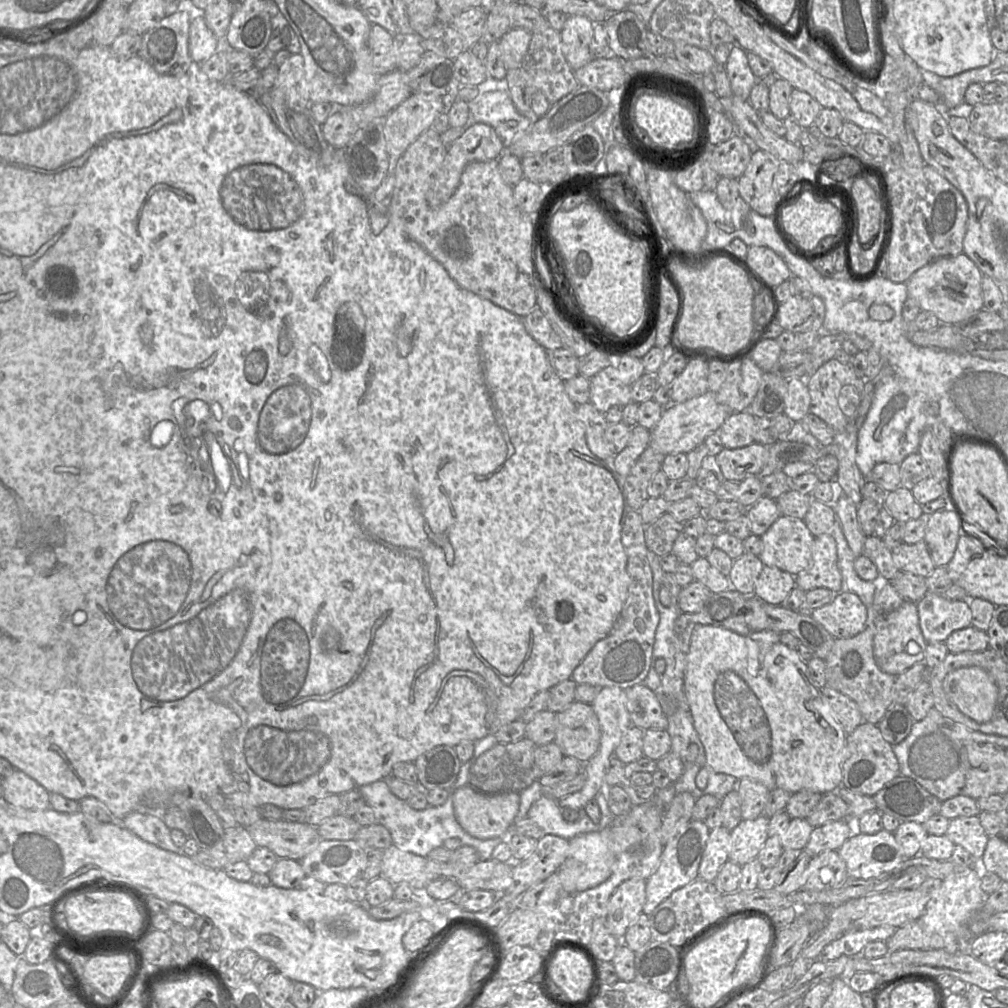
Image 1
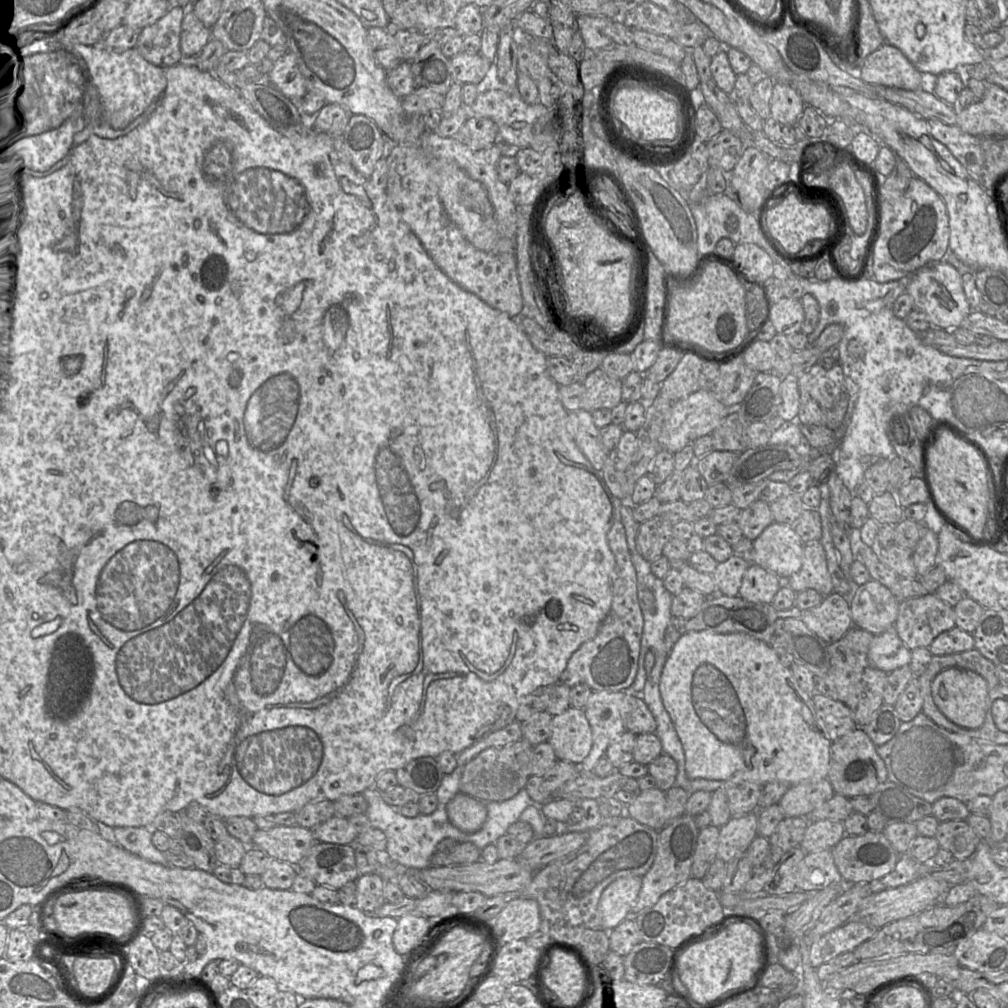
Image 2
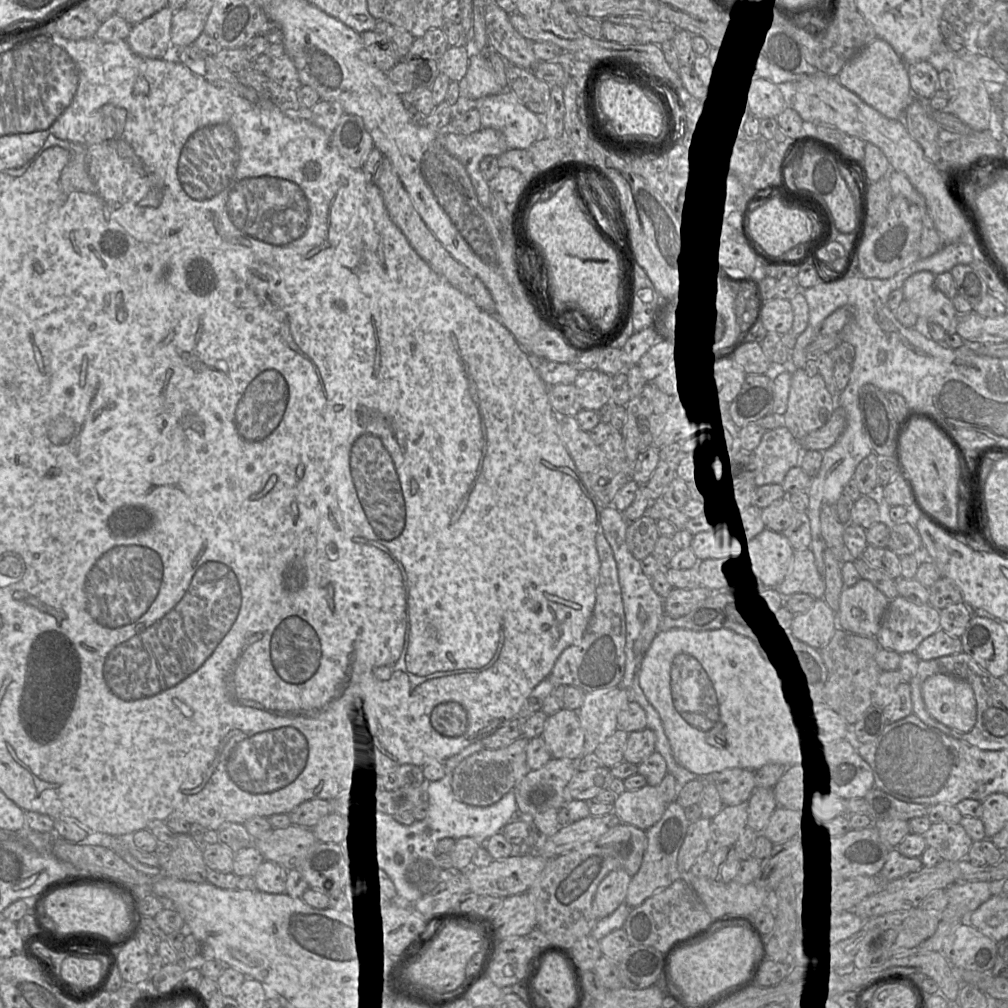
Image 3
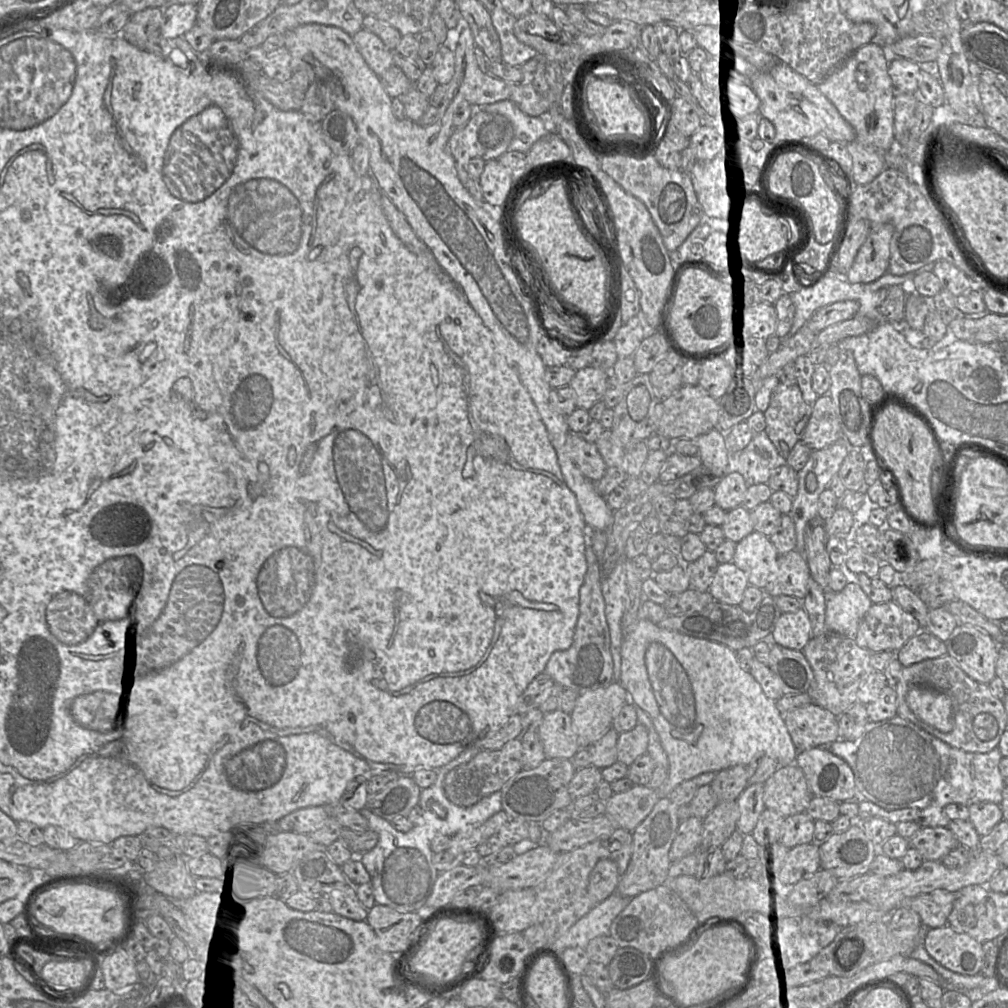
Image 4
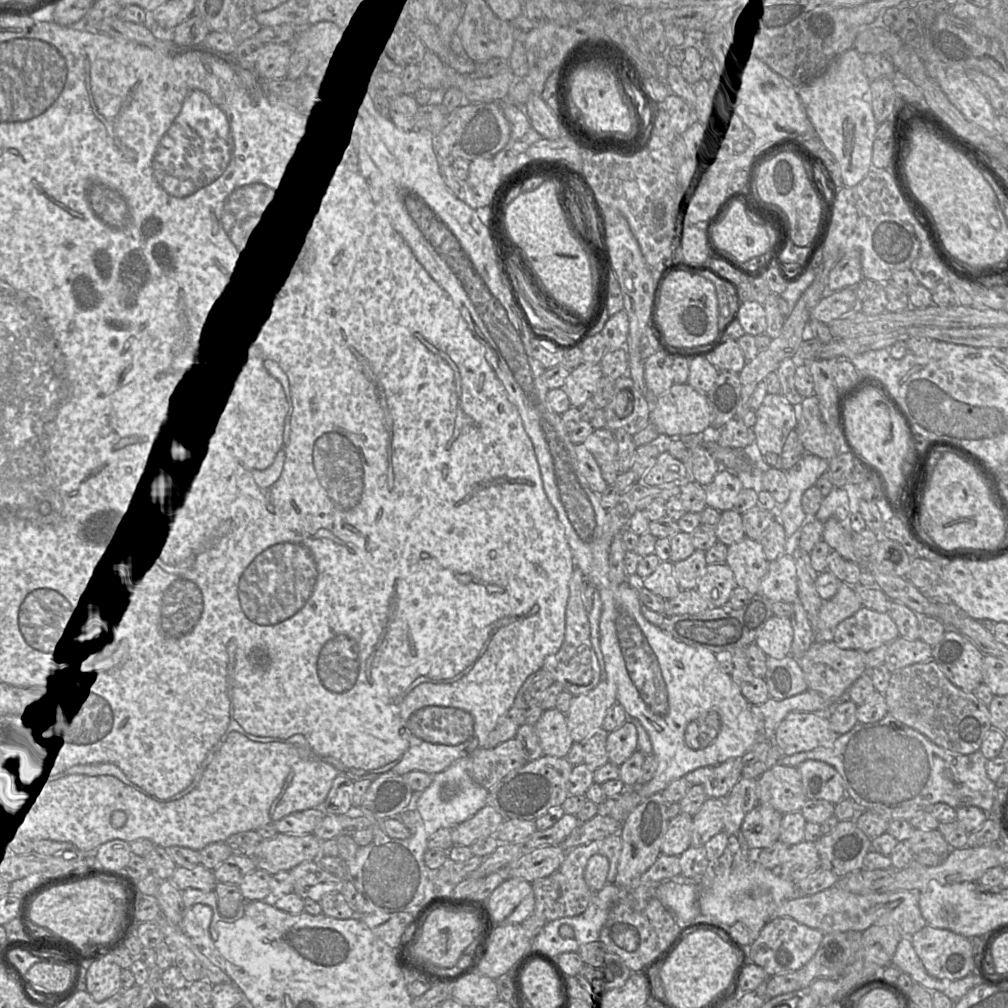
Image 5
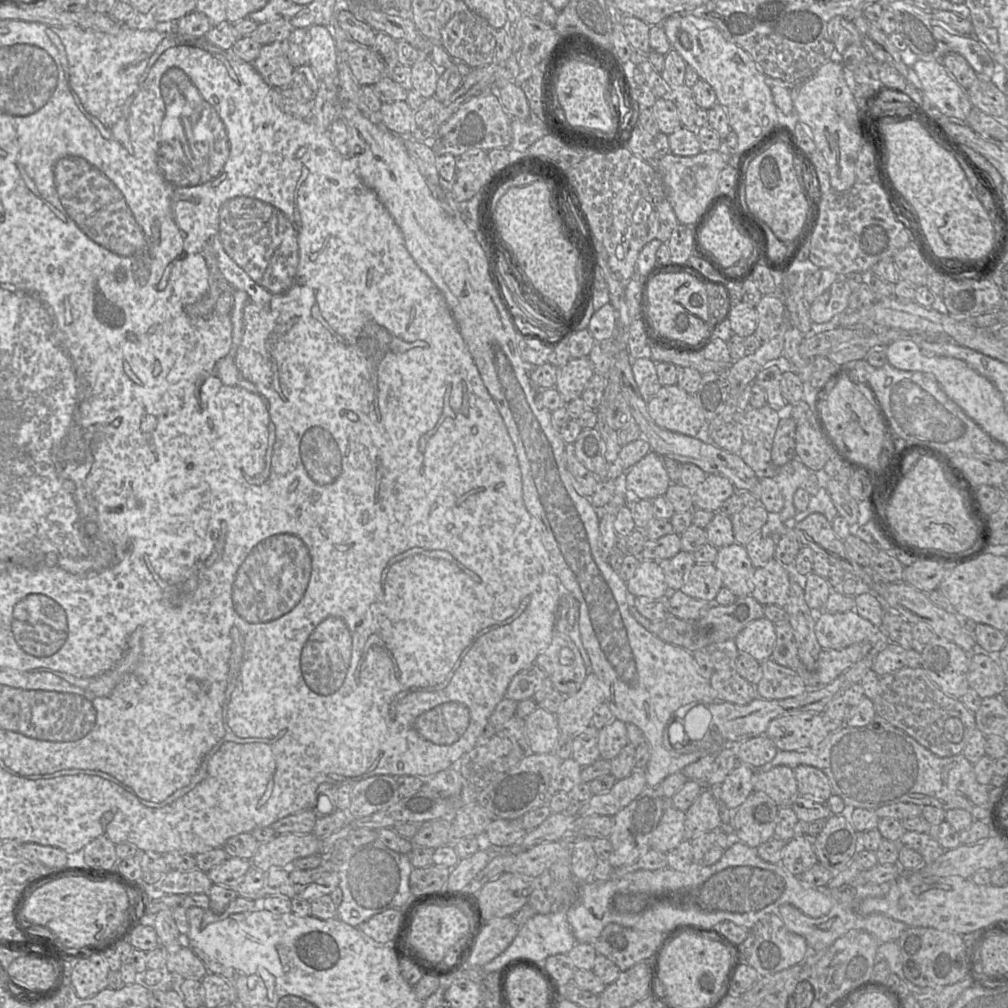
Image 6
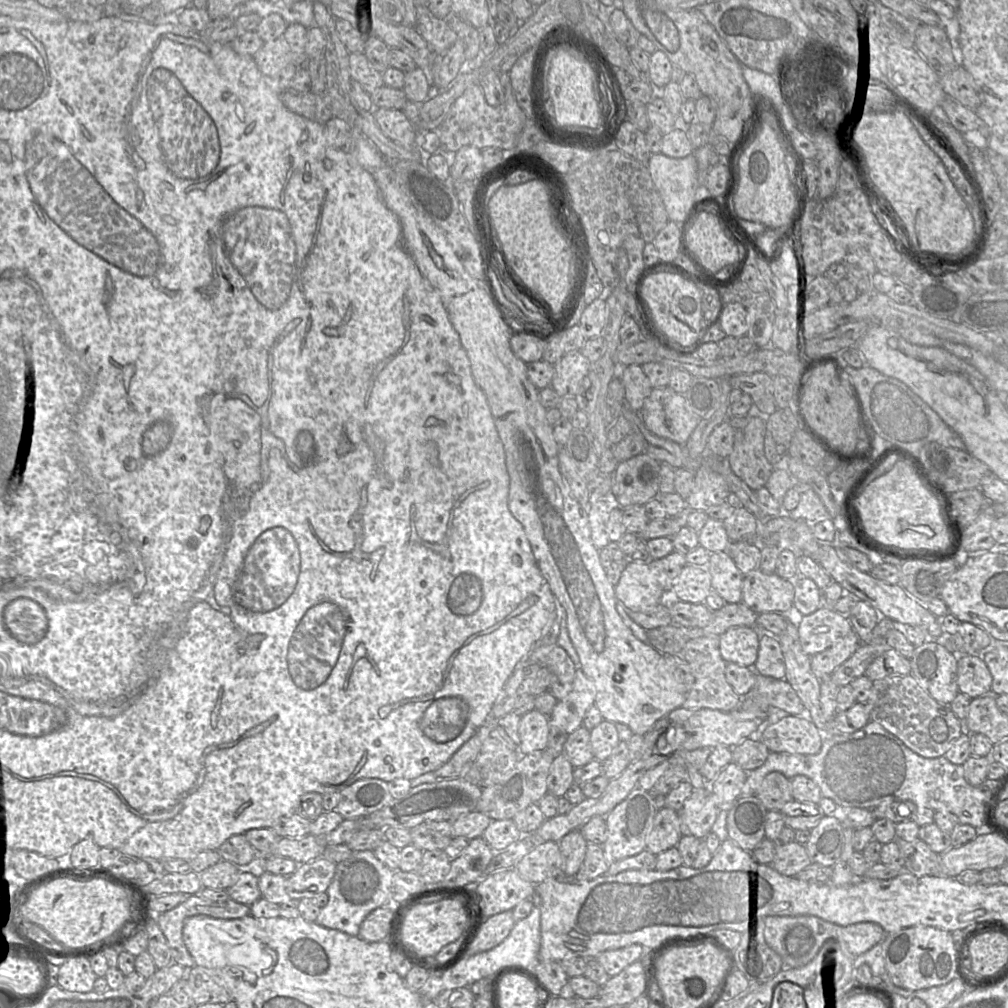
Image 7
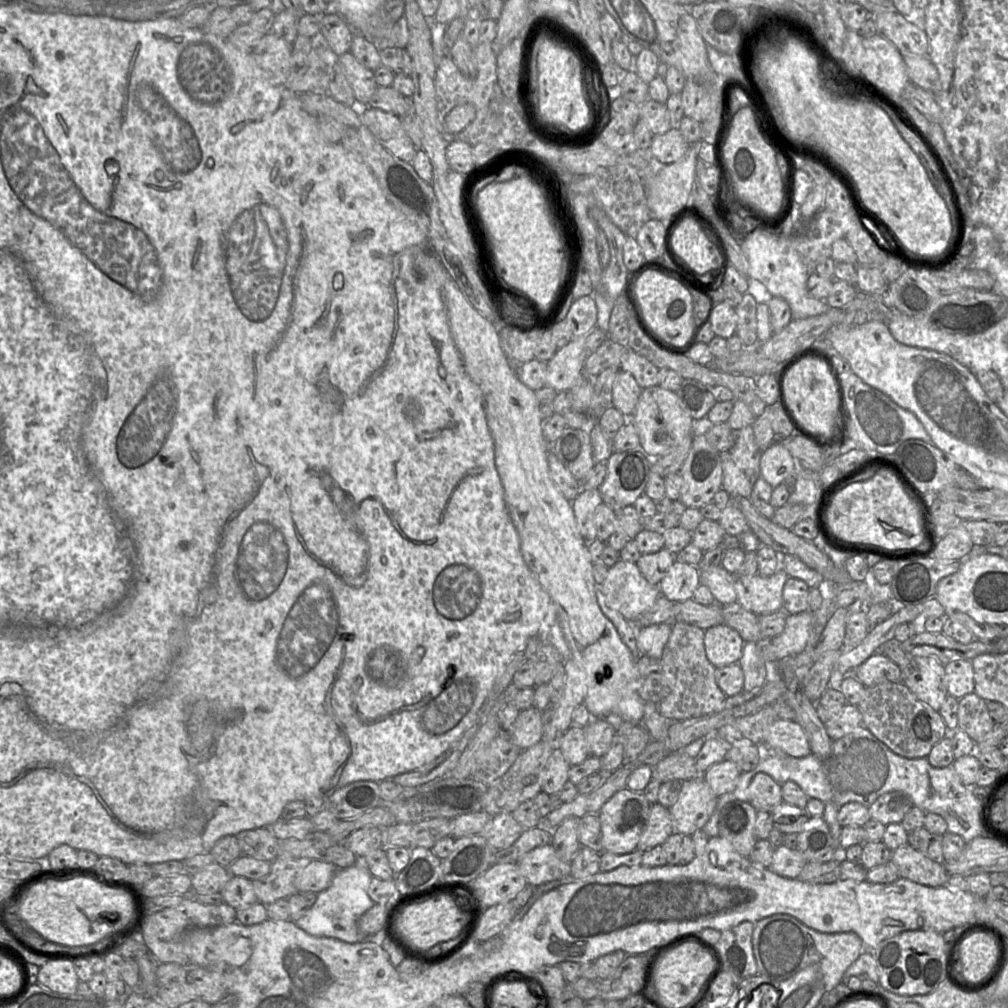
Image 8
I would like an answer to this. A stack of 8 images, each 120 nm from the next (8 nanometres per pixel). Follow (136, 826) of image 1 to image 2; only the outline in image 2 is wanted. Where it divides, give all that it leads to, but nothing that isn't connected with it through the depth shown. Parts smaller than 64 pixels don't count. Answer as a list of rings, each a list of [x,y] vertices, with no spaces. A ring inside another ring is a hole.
[[[116,827],[113,830],[114,842],[147,861],[167,864],[164,854],[151,842],[150,827]]]

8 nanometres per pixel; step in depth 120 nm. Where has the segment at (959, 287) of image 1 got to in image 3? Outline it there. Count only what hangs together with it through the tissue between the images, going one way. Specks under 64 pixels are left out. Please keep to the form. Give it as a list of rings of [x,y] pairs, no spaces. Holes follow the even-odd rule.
[[[921,271],[911,275],[902,285],[905,301],[918,317],[940,325],[948,334],[955,333],[957,311],[951,298],[935,288],[936,275]]]

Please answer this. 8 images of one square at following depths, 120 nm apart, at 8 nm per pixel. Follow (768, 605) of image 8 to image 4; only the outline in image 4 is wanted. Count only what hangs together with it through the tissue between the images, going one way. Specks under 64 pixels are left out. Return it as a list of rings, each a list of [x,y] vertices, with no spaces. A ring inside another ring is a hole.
[[[792,550],[778,557],[774,576],[764,591],[775,598],[793,596],[802,600],[808,592],[810,579],[812,578],[804,555]]]

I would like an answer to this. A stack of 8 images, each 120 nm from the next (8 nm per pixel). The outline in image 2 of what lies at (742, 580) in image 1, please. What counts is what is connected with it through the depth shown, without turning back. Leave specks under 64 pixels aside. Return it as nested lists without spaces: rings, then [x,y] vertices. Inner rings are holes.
[[[735,555],[724,562],[718,563],[715,571],[711,574],[717,586],[718,594],[737,596],[750,564],[750,562]]]

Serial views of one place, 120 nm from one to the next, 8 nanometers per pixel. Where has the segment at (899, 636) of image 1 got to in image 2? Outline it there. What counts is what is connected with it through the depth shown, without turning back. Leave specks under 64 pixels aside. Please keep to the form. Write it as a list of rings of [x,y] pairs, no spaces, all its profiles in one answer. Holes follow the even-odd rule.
[[[894,627],[874,635],[869,648],[872,665],[887,674],[909,665],[911,654],[911,650],[900,639]]]

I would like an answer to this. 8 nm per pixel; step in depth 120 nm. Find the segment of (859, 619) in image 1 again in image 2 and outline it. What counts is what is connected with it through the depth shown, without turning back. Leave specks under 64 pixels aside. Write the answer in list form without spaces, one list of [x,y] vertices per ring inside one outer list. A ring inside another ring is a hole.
[[[836,592],[824,597],[820,605],[803,611],[800,619],[829,644],[854,627],[849,599]]]

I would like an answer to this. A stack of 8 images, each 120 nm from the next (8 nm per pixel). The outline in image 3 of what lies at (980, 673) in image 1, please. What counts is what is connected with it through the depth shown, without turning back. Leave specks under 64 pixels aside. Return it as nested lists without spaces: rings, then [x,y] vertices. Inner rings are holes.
[[[935,674],[923,682],[921,694],[928,713],[938,722],[959,732],[969,732],[974,727],[976,700],[967,681]]]

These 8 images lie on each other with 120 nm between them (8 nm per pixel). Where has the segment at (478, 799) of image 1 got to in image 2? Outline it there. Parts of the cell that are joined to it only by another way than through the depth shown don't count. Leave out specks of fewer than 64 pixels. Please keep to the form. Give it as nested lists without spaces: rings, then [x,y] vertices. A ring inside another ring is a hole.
[[[458,793],[447,804],[448,818],[455,827],[463,832],[477,832],[487,818],[486,803],[464,793]]]

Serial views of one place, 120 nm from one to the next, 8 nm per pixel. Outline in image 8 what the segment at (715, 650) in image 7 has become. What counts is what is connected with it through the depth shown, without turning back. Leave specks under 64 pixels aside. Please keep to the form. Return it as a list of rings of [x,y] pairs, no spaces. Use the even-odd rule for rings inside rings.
[[[684,622],[671,624],[671,635],[660,658],[670,692],[658,703],[658,711],[663,717],[676,721],[720,711],[727,697],[716,682],[715,666],[706,656],[705,630]]]

